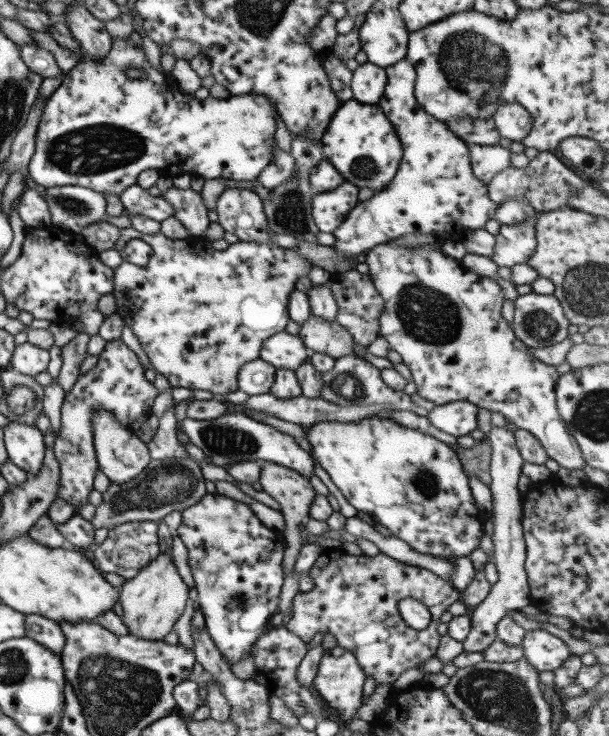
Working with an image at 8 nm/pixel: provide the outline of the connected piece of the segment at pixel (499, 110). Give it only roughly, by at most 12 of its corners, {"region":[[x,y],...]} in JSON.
{"region":[[518,102],[497,103],[496,130],[522,142],[533,126]]}

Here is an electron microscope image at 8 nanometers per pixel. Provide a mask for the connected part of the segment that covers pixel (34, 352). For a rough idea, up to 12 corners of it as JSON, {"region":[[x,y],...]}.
{"region":[[30,342],[15,345],[10,368],[36,376],[50,353]]}

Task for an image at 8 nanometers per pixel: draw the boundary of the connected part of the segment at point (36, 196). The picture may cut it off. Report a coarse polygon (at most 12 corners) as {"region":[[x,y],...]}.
{"region":[[36,187],[19,199],[18,214],[29,229],[53,226]]}

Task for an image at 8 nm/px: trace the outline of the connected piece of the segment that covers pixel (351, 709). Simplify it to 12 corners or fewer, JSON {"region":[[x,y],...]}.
{"region":[[337,646],[322,654],[312,689],[352,720],[367,674]]}

